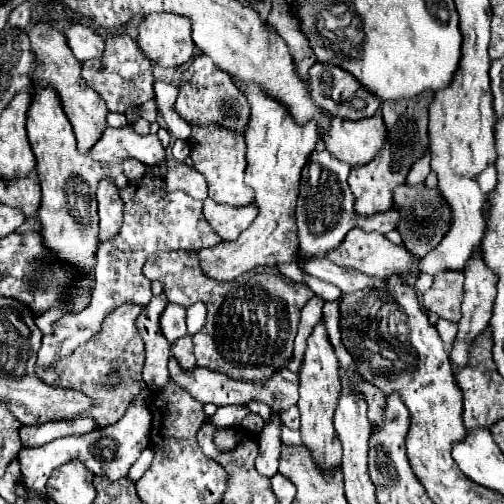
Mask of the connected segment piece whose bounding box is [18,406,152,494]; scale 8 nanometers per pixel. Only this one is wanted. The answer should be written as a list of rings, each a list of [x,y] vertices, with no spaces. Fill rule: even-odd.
[[[130,406],[126,414],[112,426],[92,430],[82,436],[66,436],[62,440],[54,440],[40,448],[22,446],[18,452],[18,462],[22,468],[24,484],[40,494],[46,494],[46,480],[50,478],[50,472],[72,458],[80,458],[80,462],[86,464],[86,468],[98,476],[108,476],[110,480],[124,478],[130,466],[138,460],[138,456],[150,442],[150,424],[152,424],[152,416],[148,406]]]

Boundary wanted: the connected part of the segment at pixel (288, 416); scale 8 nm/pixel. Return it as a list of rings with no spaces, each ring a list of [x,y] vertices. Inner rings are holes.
[[[292,406],[290,410],[282,412],[282,424],[292,428],[292,430],[298,430],[300,428],[300,414],[298,414],[298,408]]]

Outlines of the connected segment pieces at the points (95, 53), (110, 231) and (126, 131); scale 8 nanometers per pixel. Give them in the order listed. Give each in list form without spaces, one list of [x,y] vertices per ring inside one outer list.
[[[72,24],[64,30],[64,36],[68,40],[68,46],[70,50],[74,52],[74,56],[80,60],[80,62],[86,62],[86,60],[92,60],[92,58],[98,58],[102,56],[104,52],[104,38],[88,28],[88,26],[82,26],[82,24]]]
[[[102,178],[98,182],[96,190],[96,200],[98,200],[98,216],[100,216],[100,242],[112,238],[118,234],[120,224],[122,224],[122,212],[124,204],[120,200],[118,188],[110,178]]]
[[[130,126],[126,128],[106,128],[98,144],[90,150],[90,158],[96,162],[112,164],[126,158],[138,158],[142,164],[158,164],[164,160],[164,148],[156,134],[138,136]]]

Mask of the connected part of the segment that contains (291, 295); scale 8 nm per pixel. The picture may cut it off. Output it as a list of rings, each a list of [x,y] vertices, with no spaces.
[[[156,252],[150,256],[142,268],[148,280],[160,280],[164,284],[164,296],[168,302],[190,306],[194,302],[204,302],[208,308],[206,326],[200,334],[194,334],[194,354],[198,360],[198,366],[204,366],[208,370],[222,372],[236,380],[268,380],[290,356],[292,356],[292,342],[296,336],[296,328],[300,322],[300,310],[304,304],[314,296],[314,292],[302,284],[296,284],[288,278],[284,278],[276,268],[270,266],[258,266],[250,272],[244,272],[240,278],[232,282],[216,282],[202,274],[198,266],[196,252]]]

